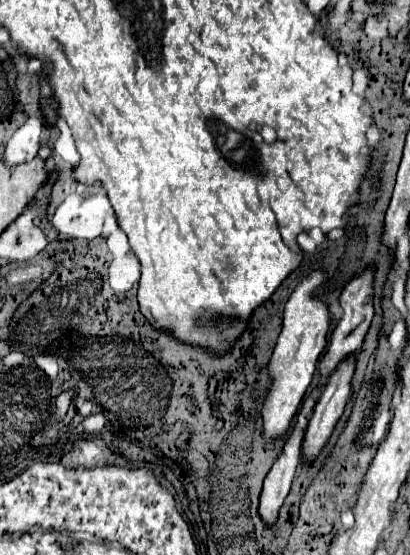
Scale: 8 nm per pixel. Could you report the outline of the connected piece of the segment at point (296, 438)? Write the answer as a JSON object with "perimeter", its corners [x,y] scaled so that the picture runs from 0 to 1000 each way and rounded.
{"perimeter":[[[756,712],[741,719],[741,726],[727,741],[727,751],[722,751],[722,766],[717,766],[712,780],[698,787],[678,827],[668,831],[659,852],[644,863],[644,881],[634,892],[634,928],[654,942],[673,939],[678,917],[688,914],[688,906],[707,885],[712,863],[717,863],[722,845],[732,838],[741,777],[751,769],[766,730],[771,730],[771,712]]]}

